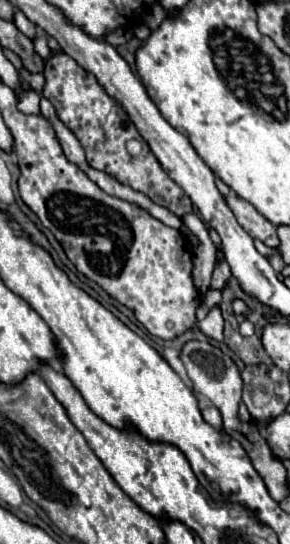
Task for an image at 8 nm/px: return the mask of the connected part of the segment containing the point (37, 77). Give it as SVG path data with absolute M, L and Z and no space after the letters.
M22 67L20 69L20 75L24 80L26 80L30 84L31 88L34 91L38 93L42 92L42 89L45 84L45 77L43 73L32 74L28 72L24 67Z

